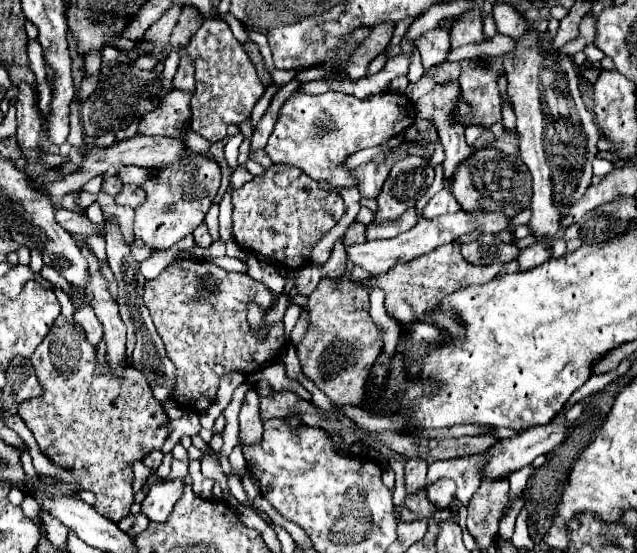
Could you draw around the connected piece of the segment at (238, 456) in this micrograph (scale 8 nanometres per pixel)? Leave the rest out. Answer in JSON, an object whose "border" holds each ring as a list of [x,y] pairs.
{"border":[[[235,446],[233,452],[229,454],[229,462],[233,466],[233,470],[243,476],[245,474],[245,458],[243,458],[243,452],[241,452],[241,446]]]}

